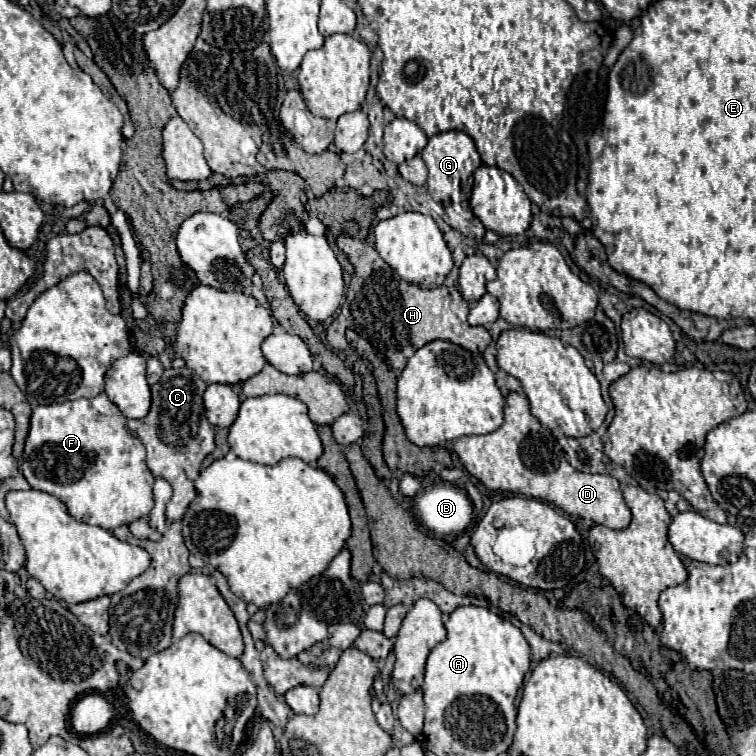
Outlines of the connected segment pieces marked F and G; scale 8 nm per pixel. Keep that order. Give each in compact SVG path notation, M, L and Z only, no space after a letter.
M98 394L92 400L80 398L62 404L36 406L32 410L30 432L24 444L20 468L32 488L60 498L72 518L92 526L100 526L104 530L114 530L124 524L128 526L130 522L148 516L154 506L154 476L146 466L144 446L128 432L126 416L114 402L108 400L106 394Z
M450 130L450 132L442 132L436 134L428 140L426 148L420 152L420 156L424 158L426 166L428 166L428 192L430 196L448 206L448 204L461 203L468 201L471 195L472 174L474 170L482 164L480 154L474 146L474 140L460 132L460 130Z

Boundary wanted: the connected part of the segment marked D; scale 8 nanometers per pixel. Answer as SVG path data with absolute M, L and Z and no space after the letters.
M510 392L506 396L504 422L496 432L484 436L462 436L454 442L454 452L464 468L488 490L504 490L520 496L540 498L558 506L570 516L588 518L594 524L602 524L612 530L622 530L632 520L630 508L620 492L620 482L612 476L586 474L572 468L552 432L532 416L524 392Z

